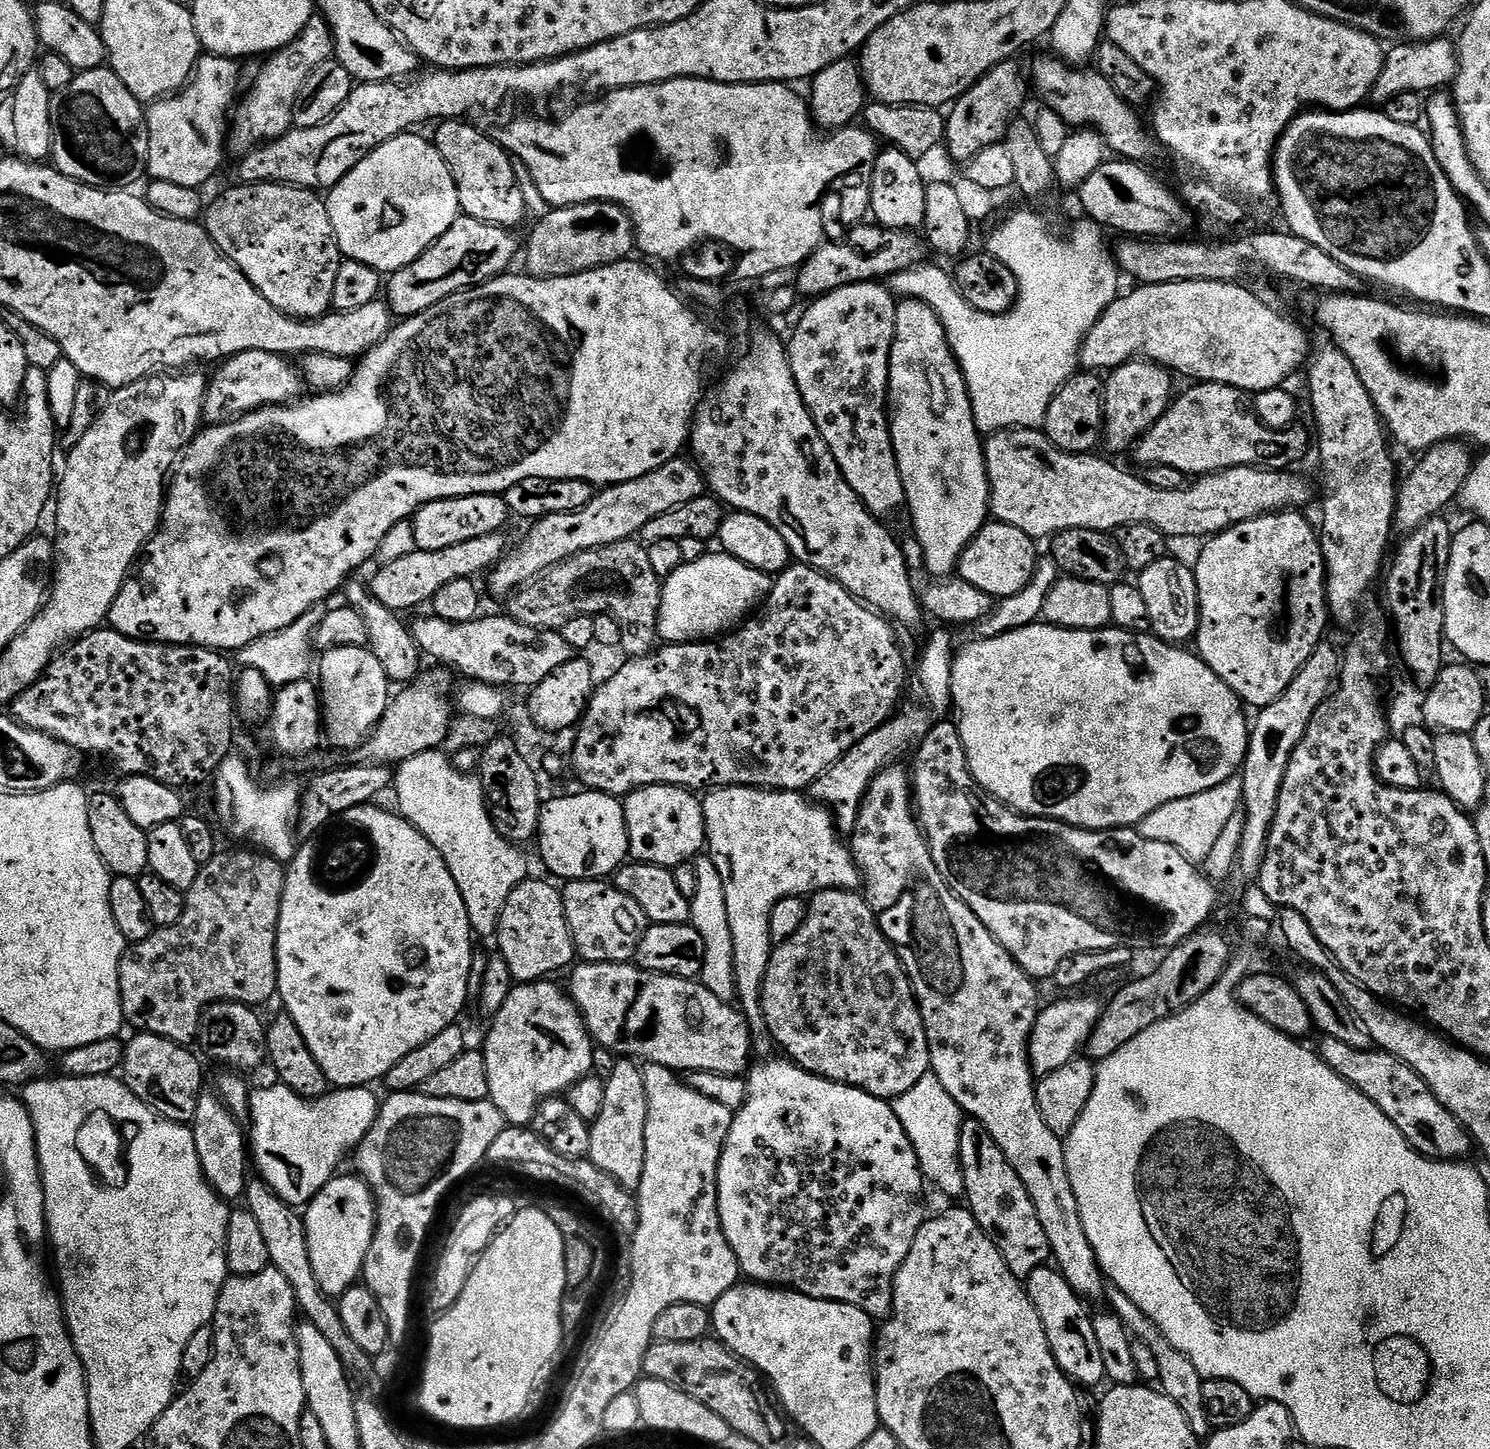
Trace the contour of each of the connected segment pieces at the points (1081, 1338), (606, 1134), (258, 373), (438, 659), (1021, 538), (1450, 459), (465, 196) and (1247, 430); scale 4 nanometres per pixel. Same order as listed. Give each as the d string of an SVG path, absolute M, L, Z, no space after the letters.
M1045 1266L1034 1270L1034 1274L1028 1276L1026 1291L1034 1310L1038 1310L1038 1318L1042 1318L1050 1350L1068 1379L1080 1386L1085 1384L1088 1388L1105 1383L1102 1353L1098 1341L1094 1339L1092 1316L1084 1309L1085 1301L1072 1289L1070 1282L1066 1282L1066 1278L1062 1278L1062 1274L1055 1267Z
M617 1059L614 1074L604 1080L606 1099L598 1118L591 1121L590 1150L587 1159L598 1166L622 1187L635 1190L642 1182L642 1170L646 1166L646 1088L642 1082L642 1068L635 1059Z
M246 350L237 356L230 356L219 365L220 368L208 380L204 395L205 425L229 424L238 416L267 408L274 404L291 404L301 399L306 385L297 369L287 359L266 350Z
M425 614L421 620L411 621L410 631L414 642L420 647L421 653L427 659L429 656L432 662L451 670L453 673L459 674L461 672L462 675L468 676L464 678L469 681L478 684L492 684L501 690L509 690L508 688L531 690L536 687L538 682L542 682L542 678L554 674L554 670L558 670L558 666L566 666L566 662L574 659L570 642L566 642L566 638L562 638L560 631L551 632L534 626L526 626L522 622L513 620L507 614L501 614L501 616L484 614L477 619L461 624L446 622L437 616Z
M989 522L961 554L958 565L959 579L970 582L970 586L978 586L978 590L994 598L1018 594L1018 590L1022 590L1032 580L1036 569L1036 544L1037 541L1018 530L1018 526Z
M1444 440L1434 445L1419 457L1420 460L1408 472L1408 477L1399 481L1396 490L1396 512L1392 516L1392 526L1397 533L1407 534L1422 526L1428 520L1437 519L1448 503L1459 497L1466 478L1474 463L1473 449L1462 440Z
M463 119L437 123L434 143L438 154L446 162L458 190L458 202L463 215L493 224L499 228L516 230L529 215L522 191L511 165L513 157L495 139L475 128L475 123Z
M1196 382L1189 392L1173 399L1167 414L1154 425L1144 437L1137 440L1134 457L1143 466L1174 466L1174 470L1188 478L1208 476L1211 472L1221 472L1227 468L1271 468L1288 470L1308 452L1308 436L1300 426L1274 430L1260 421L1255 411L1250 410L1249 393L1225 384Z

